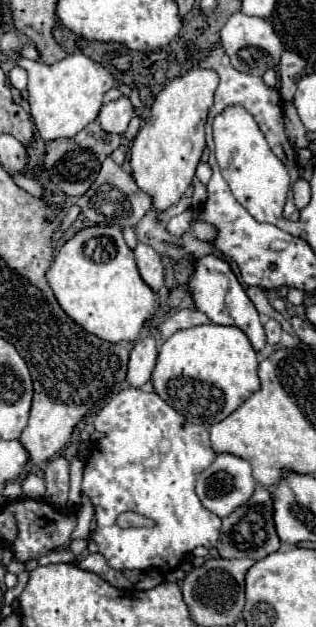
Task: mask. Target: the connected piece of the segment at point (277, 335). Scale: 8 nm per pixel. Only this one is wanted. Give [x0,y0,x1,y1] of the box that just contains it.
[265,319,283,345]

